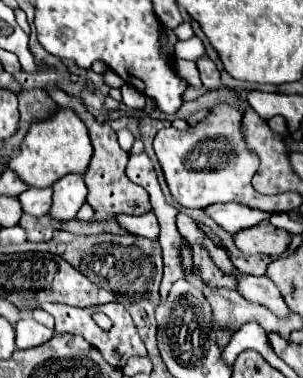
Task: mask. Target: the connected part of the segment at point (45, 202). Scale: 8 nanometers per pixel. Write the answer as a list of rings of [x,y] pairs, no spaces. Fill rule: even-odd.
[[[27,189],[19,197],[23,213],[29,213],[33,217],[47,215],[51,207],[51,189]]]

